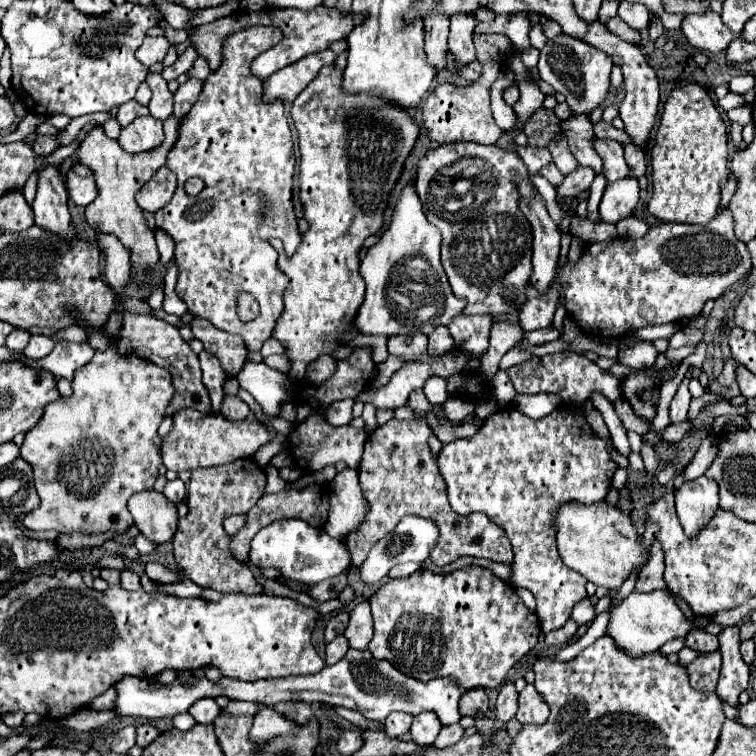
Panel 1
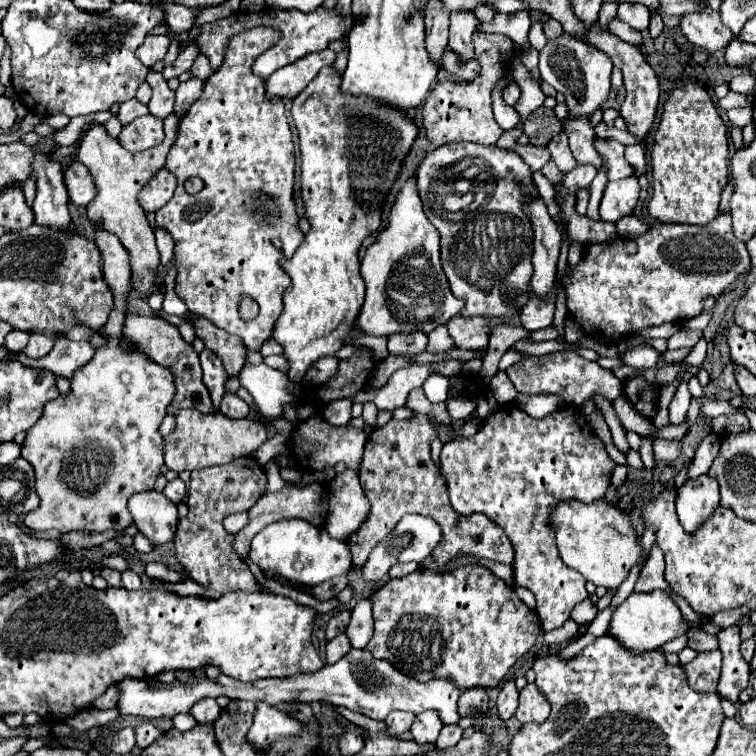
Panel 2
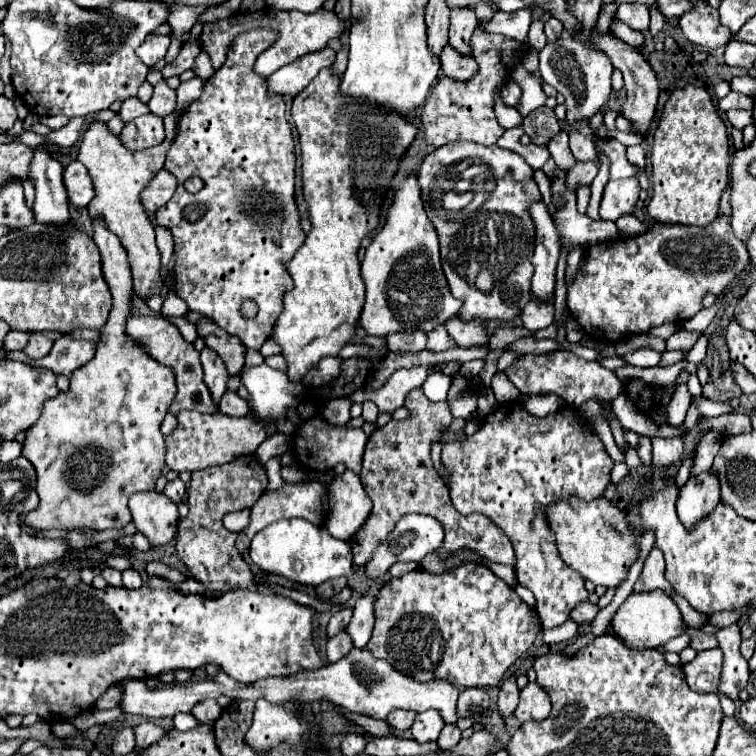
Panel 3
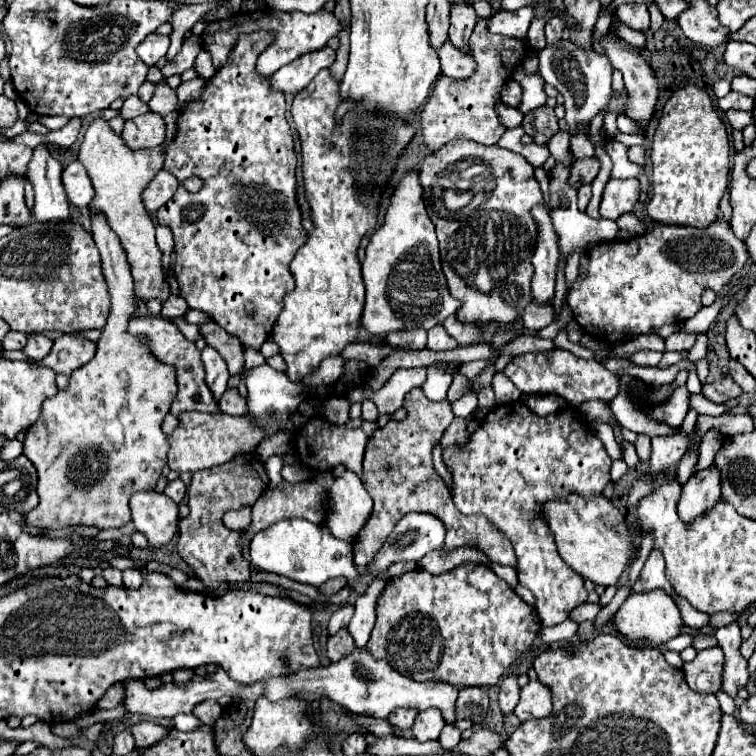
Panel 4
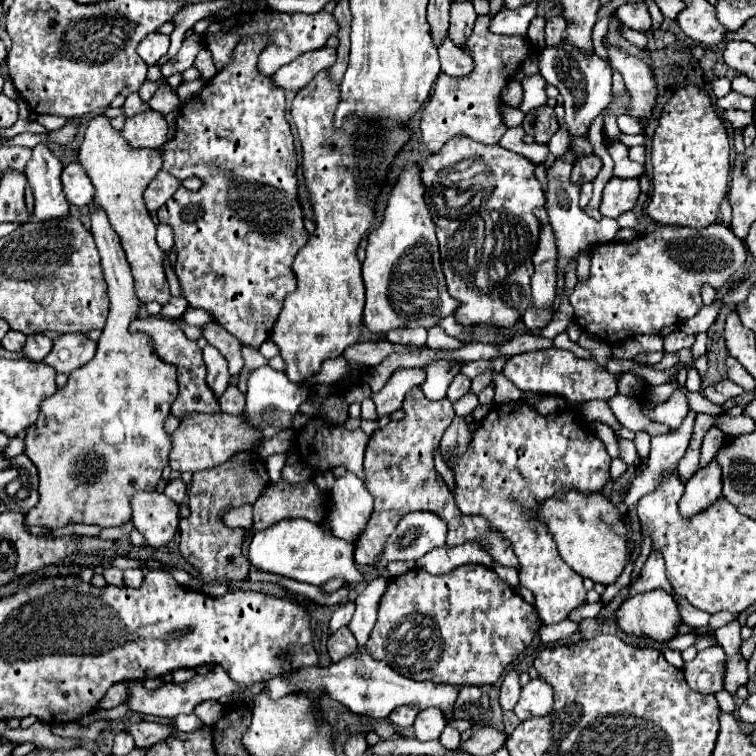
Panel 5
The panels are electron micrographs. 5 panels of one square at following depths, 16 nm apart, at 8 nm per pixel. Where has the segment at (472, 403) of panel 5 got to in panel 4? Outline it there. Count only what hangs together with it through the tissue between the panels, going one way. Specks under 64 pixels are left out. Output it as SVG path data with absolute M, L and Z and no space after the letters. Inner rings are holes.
M468 390L462 398L450 402L452 406L452 414L458 416L458 418L468 418L478 406L476 406L476 394L472 390Z

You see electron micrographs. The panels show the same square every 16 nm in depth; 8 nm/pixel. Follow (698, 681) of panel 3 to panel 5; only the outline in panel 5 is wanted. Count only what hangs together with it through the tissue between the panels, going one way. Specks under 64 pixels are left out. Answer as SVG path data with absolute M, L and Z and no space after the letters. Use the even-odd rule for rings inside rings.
M712 646L698 652L698 656L692 662L684 664L682 670L692 690L700 694L714 694L722 690L724 664L726 664L724 650L720 646Z

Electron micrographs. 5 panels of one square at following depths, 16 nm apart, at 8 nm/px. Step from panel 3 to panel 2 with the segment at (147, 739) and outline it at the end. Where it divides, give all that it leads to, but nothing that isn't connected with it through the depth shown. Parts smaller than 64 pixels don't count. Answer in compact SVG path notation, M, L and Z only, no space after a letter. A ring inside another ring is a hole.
M144 722L136 728L136 738L138 738L138 746L140 748L148 748L158 736L162 736L162 730L158 730L154 724Z

